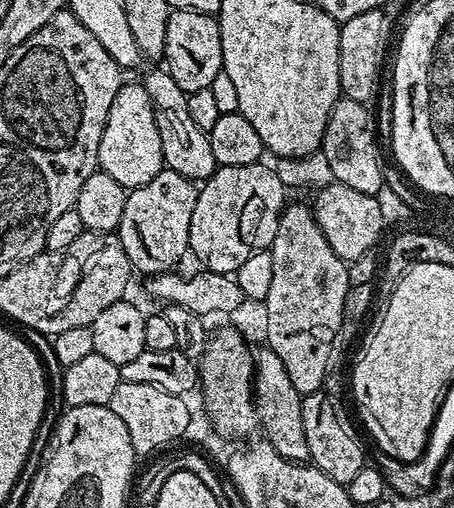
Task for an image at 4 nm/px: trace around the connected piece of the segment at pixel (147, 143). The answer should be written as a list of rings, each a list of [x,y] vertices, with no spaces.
[[[121,83],[118,94],[114,94],[114,106],[110,106],[110,114],[102,130],[98,158],[99,171],[110,174],[110,178],[114,178],[114,182],[118,182],[126,190],[146,186],[146,182],[150,182],[154,174],[165,168],[162,138],[158,138],[158,122],[154,122],[152,99],[143,83]]]

